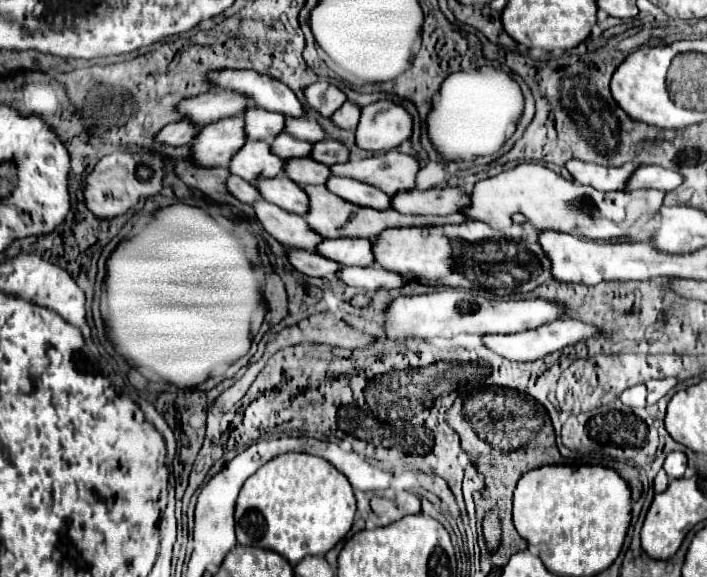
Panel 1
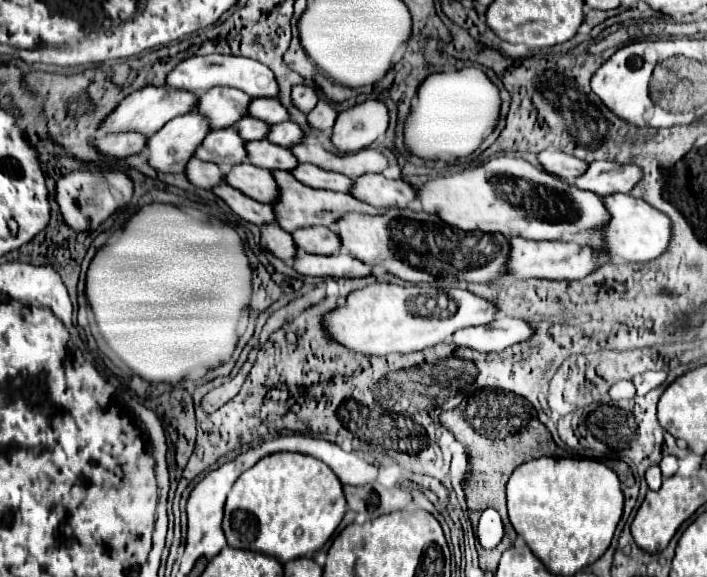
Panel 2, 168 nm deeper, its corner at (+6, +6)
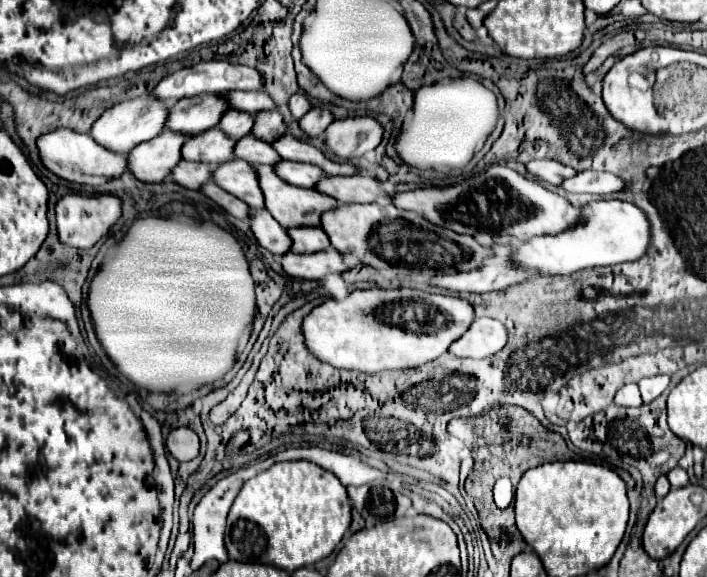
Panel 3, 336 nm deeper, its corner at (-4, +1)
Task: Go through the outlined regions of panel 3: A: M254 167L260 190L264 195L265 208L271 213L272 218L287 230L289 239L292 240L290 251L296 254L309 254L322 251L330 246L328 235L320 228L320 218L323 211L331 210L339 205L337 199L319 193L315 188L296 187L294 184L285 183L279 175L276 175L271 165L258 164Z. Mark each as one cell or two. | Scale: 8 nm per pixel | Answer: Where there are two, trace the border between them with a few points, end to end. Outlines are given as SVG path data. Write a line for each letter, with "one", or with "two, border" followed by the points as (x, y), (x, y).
A: two, border (319, 226), (293, 226), (286, 229)

